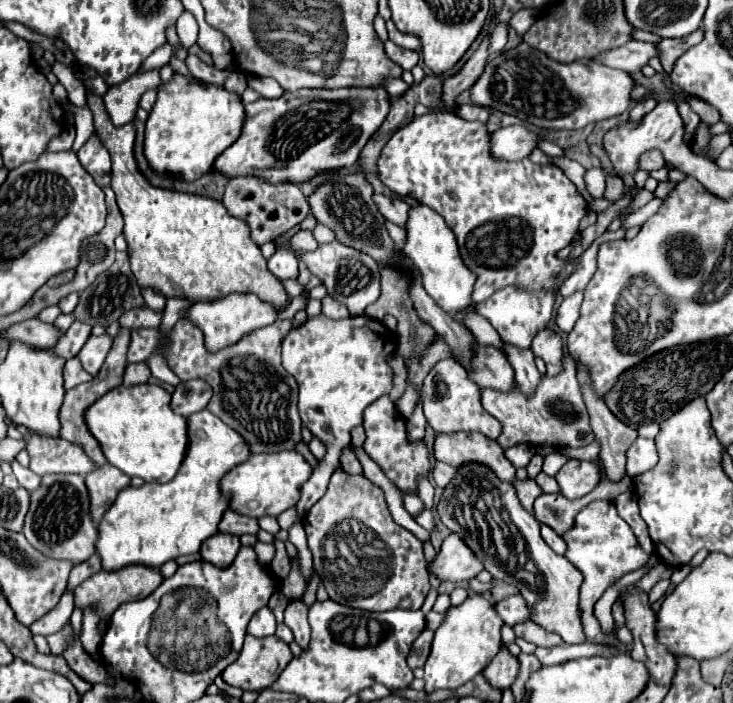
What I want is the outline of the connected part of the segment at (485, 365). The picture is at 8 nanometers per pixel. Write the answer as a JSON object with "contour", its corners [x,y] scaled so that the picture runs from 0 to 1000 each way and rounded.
{"contour":[[[651,492],[643,512],[645,532],[640,538],[656,552],[673,552],[681,558],[694,558],[703,552],[703,529],[692,506],[673,492]]]}

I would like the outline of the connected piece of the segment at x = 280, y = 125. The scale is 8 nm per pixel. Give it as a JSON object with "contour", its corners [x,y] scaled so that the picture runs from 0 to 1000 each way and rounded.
{"contour":[[[413,125],[383,139],[356,139],[337,148],[337,168],[326,199],[296,228],[293,239],[310,250],[353,248],[364,259],[419,259],[435,245],[479,239],[509,188],[533,154],[525,125]]]}

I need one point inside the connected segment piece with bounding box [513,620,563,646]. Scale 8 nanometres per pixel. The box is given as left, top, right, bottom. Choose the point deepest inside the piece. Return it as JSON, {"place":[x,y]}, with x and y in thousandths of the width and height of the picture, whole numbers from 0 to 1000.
{"place":[722,898]}

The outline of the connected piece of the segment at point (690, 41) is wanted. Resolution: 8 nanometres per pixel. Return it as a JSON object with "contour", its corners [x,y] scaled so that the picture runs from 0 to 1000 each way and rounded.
{"contour":[[[956,40],[935,54],[907,54],[907,57],[899,57],[896,60],[896,68],[899,68],[899,85],[905,91],[905,100],[913,105],[915,97],[918,97],[918,88],[929,80],[929,74],[935,74],[937,68],[948,65],[959,51],[956,51]]]}

